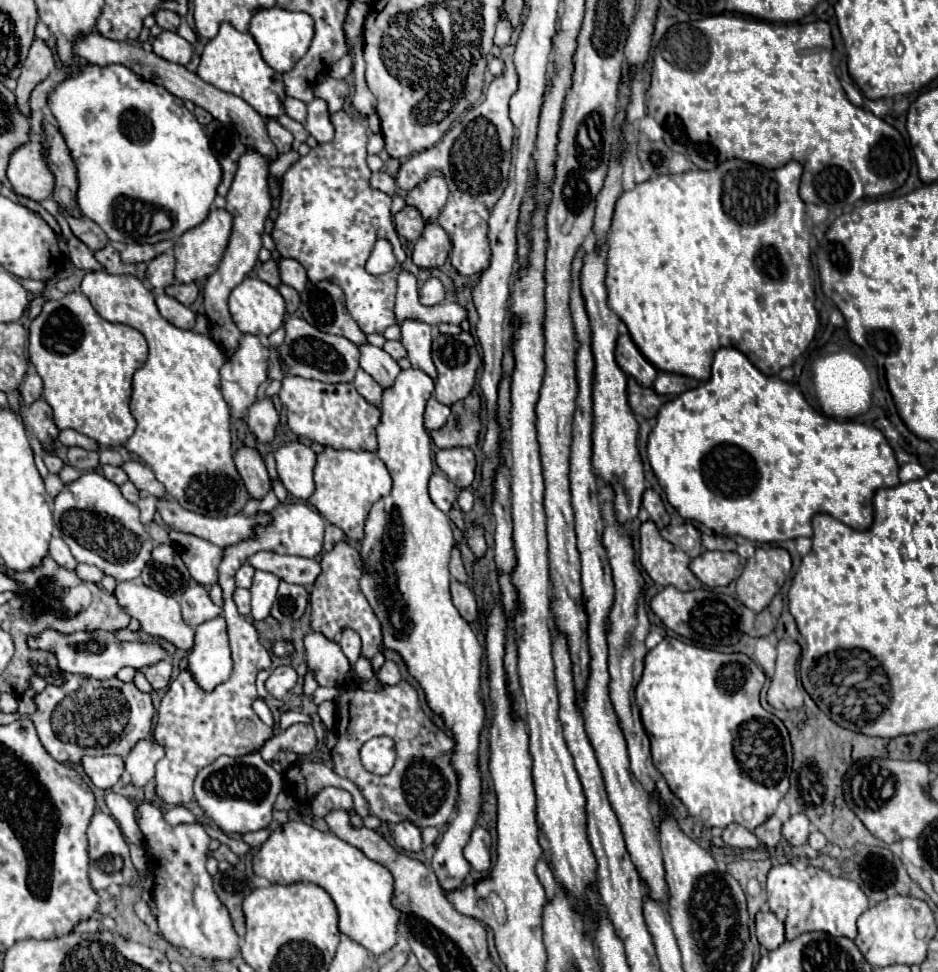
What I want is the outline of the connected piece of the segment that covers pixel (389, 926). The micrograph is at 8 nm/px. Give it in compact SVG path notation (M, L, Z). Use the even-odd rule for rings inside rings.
M292 818L284 822L284 826L272 830L270 838L254 854L252 868L256 876L262 876L272 884L314 882L322 886L338 908L340 932L362 944L370 954L380 956L394 946L400 914L390 904L394 884L392 874L336 834L320 832L304 820Z

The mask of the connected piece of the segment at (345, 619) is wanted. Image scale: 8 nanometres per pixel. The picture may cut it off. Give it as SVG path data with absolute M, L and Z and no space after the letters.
M338 542L332 552L326 552L320 558L322 572L314 582L314 590L310 594L310 616L312 616L312 630L322 632L326 638L336 640L342 628L352 628L362 638L362 654L372 658L382 648L382 628L378 616L372 612L368 600L360 592L360 576L362 576L362 558L360 552L350 546L348 542Z

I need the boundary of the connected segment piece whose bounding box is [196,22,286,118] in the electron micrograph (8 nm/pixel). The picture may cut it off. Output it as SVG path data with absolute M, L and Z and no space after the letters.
M224 22L220 26L218 36L214 36L206 46L204 52L200 56L200 66L196 72L204 82L216 86L222 92L230 92L234 96L240 96L242 100L246 100L260 116L268 116L268 118L278 118L284 114L284 100L286 100L286 92L284 92L284 80L282 74L276 72L274 68L270 68L262 54L260 48L256 44L256 40L252 38L250 32L240 32L236 30L232 24Z

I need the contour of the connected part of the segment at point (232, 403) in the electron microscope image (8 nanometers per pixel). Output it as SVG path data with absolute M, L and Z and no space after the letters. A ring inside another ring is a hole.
M242 334L236 352L232 352L232 356L220 368L220 376L222 376L220 386L224 400L232 410L232 418L242 418L244 412L250 408L250 404L256 400L258 386L268 380L268 360L270 360L270 352L264 346L264 342L260 342L260 338L252 334Z

